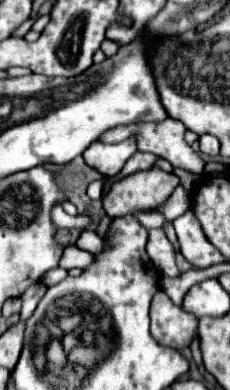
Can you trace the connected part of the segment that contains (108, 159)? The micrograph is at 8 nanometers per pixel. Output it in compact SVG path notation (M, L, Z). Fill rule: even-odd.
M129 137L123 143L115 143L115 145L105 145L105 143L95 141L93 145L89 145L89 149L83 153L83 157L89 167L97 169L105 177L113 177L123 169L125 161L135 151L137 151L137 141L135 141L135 137Z

